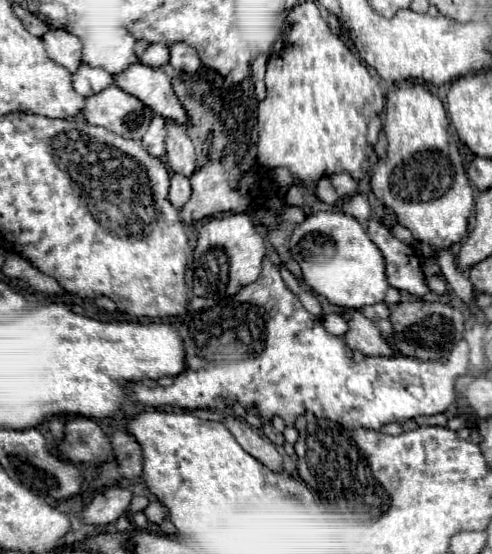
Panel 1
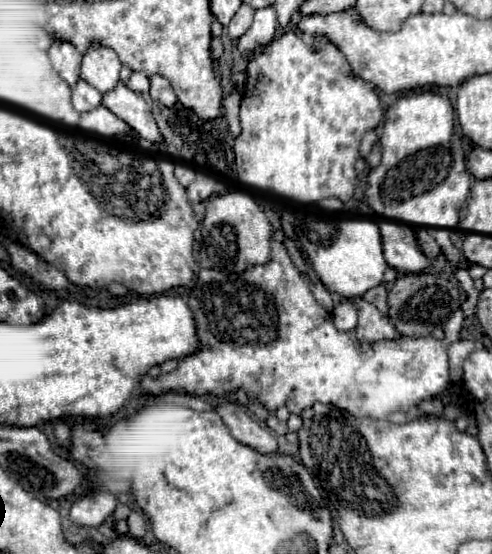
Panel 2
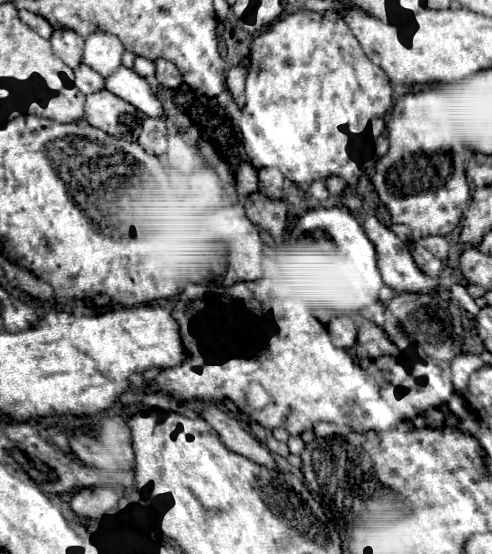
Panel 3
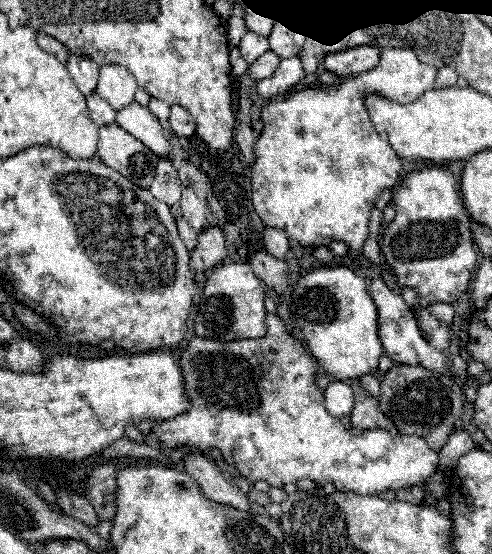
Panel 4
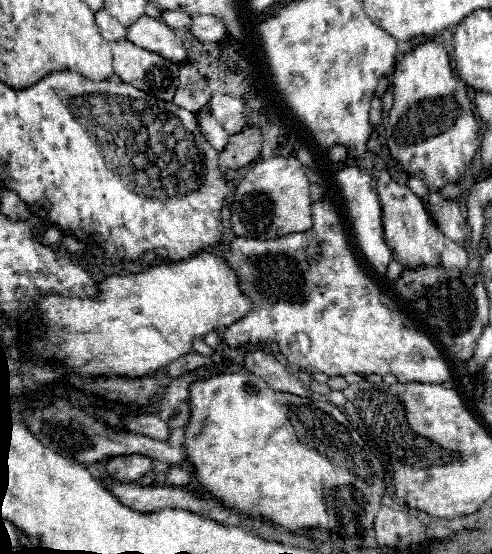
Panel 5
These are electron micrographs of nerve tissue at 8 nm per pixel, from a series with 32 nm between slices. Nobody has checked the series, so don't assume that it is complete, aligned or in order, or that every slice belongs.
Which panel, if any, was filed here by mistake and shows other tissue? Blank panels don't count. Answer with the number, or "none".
none

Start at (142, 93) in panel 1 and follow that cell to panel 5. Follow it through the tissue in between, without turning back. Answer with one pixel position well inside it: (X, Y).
(151, 34)

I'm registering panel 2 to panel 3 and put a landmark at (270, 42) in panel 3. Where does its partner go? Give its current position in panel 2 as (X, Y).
(262, 65)

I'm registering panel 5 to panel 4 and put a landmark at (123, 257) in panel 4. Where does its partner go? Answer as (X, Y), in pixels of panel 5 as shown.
(148, 168)

